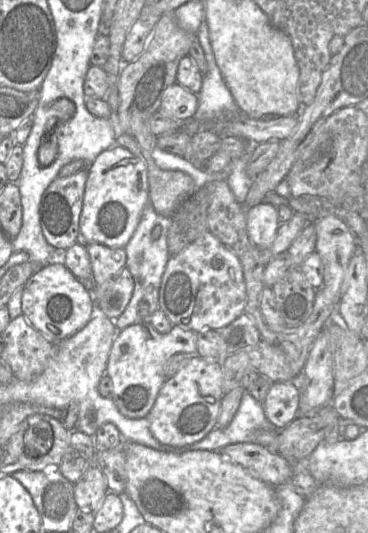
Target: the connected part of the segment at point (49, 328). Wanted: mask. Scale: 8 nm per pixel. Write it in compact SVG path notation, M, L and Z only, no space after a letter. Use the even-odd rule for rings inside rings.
M48 263L38 268L24 285L21 309L27 321L55 344L74 335L89 322L94 309L94 296L64 263Z

